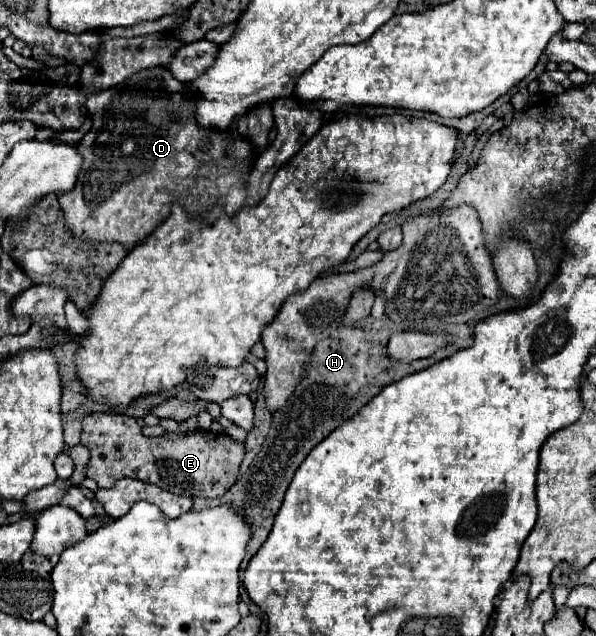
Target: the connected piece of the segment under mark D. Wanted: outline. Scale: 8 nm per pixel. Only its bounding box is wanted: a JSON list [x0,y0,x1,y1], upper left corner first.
[58,88,254,250]

